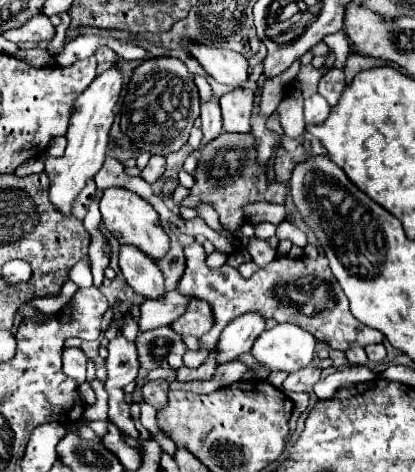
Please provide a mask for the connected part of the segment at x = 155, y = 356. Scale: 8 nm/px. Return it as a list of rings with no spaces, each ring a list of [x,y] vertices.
[[[155,328],[147,332],[139,332],[135,338],[135,346],[139,352],[139,366],[145,370],[153,368],[173,368],[183,366],[185,344],[173,328]]]

